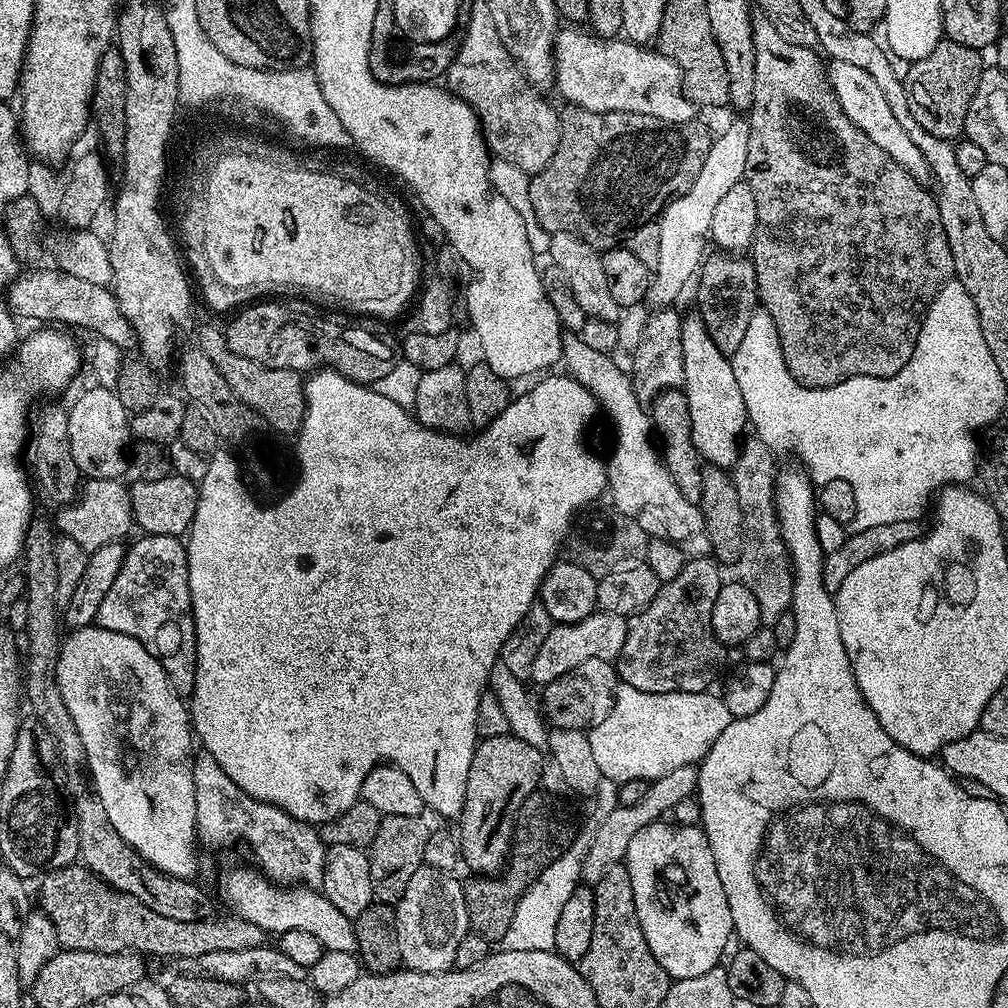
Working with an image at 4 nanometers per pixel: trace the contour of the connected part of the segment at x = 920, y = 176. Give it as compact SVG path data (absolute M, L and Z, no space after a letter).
M829 59L826 71L828 85L832 87L838 106L842 106L842 114L846 114L846 118L850 118L850 122L854 122L854 126L858 126L858 130L862 130L862 134L866 134L866 138L870 138L870 142L882 146L882 150L886 150L886 154L890 154L890 158L894 158L894 162L898 162L898 166L905 168L915 180L927 181L930 173L926 158L922 154L922 150L918 150L918 146L914 146L910 134L906 134L906 130L902 130L902 122L898 122L890 102L882 94L882 88L878 86L878 82L874 82L874 78L870 78L870 74L866 74L866 70L861 70L859 66L853 66L851 62Z

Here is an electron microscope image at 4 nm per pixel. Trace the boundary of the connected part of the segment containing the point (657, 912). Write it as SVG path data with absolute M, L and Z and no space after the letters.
M657 822L638 830L638 834L630 838L626 867L630 874L630 886L634 886L634 906L638 910L642 934L646 934L646 942L661 966L669 974L688 974L693 970L717 967L728 939L733 939L734 933L730 902L726 902L726 890L722 890L718 866L714 866L714 854L703 828L675 822Z

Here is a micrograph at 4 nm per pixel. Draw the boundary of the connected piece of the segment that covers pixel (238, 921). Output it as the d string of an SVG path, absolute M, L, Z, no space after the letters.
M83 866L45 872L38 883L39 911L45 912L50 922L54 922L60 947L69 952L139 952L148 958L173 956L176 960L192 960L195 956L211 958L216 952L226 950L254 950L266 944L266 933L254 926L254 922L246 922L238 915L227 914L221 920L209 918L178 922L178 918L166 918L150 910L150 906L138 902L138 898L108 887L100 877Z

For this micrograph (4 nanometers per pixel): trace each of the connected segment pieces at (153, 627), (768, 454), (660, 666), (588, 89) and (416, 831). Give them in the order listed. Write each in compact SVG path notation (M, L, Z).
M147 534L139 537L131 545L127 545L124 561L122 562L122 570L118 570L118 578L114 578L114 586L110 586L110 590L106 590L106 598L102 598L102 602L98 606L98 614L95 623L106 630L114 630L118 634L126 634L130 638L134 638L138 642L142 642L142 646L146 646L146 650L150 650L150 654L162 666L162 670L166 670L168 681L177 696L181 698L191 697L194 690L194 674L196 673L196 627L194 626L194 618L192 617L192 599L190 598L190 582L188 581L188 549L175 536L149 536Z
M758 438L745 439L743 441L740 457L730 469L734 488L738 490L739 505L742 506L742 526L745 527L744 541L742 542L742 554L734 565L739 583L754 594L754 599L758 602L761 625L770 626L780 617L780 613L787 612L792 607L792 559L788 557L788 551L784 545L784 539L780 533L780 523L776 513L776 482L778 479L778 467L776 468L777 457L773 449L766 446Z
M711 555L688 558L682 571L672 581L661 583L658 594L650 606L635 616L627 617L626 642L614 661L616 674L621 684L629 684L637 690L651 694L670 691L707 692L713 687L716 675L724 664L725 645L712 633L712 611L722 583L721 565Z
M564 26L556 33L554 88L568 99L565 101L569 105L591 112L646 114L650 118L658 118L664 124L690 124L697 119L697 105L684 93L684 74L670 58L666 58L658 50L646 52L650 50L625 38L595 38L587 31L579 32L576 28L579 27Z
M406 814L381 819L378 834L374 834L374 842L366 849L370 862L372 895L379 903L395 905L406 890L406 882L414 878L414 870L418 870L424 864L424 851L430 831L430 825L424 819L423 815Z

